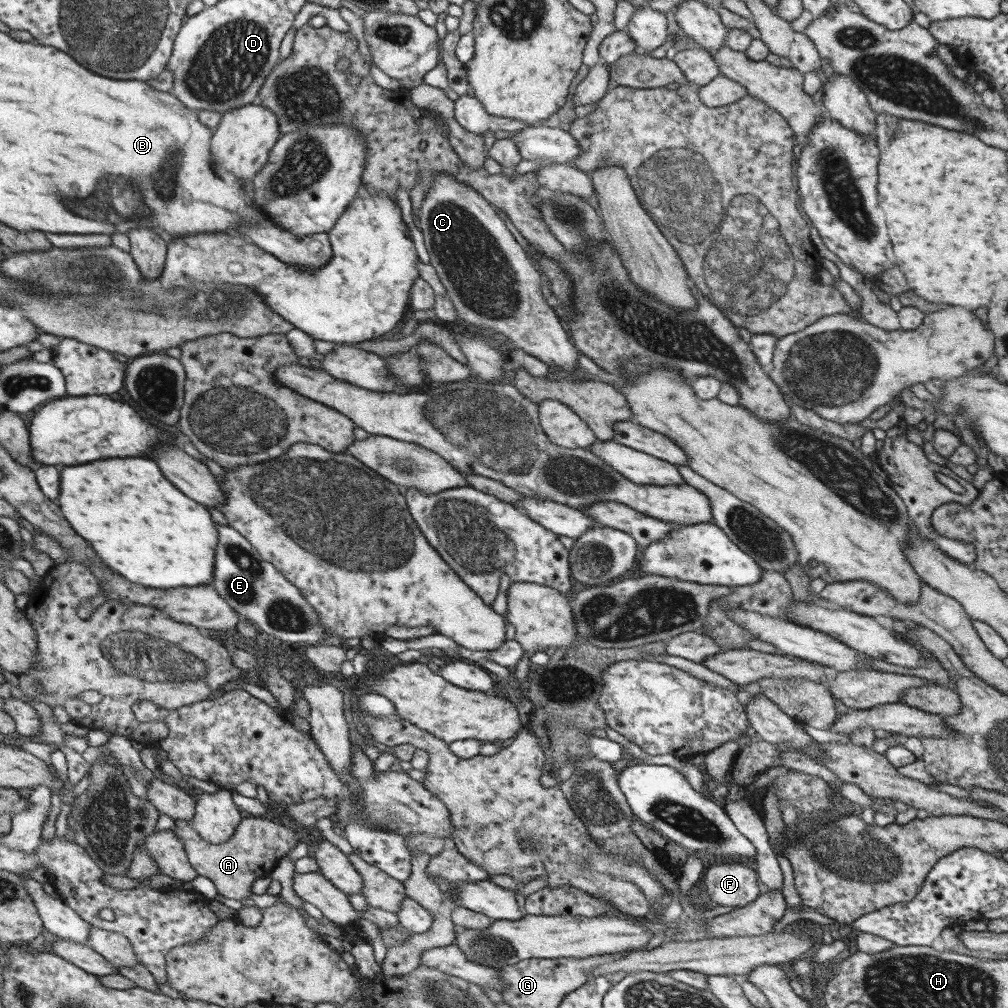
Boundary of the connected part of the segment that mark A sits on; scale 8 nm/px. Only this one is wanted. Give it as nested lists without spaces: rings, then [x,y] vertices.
[[[244,814],[239,821],[233,836],[227,841],[217,844],[203,841],[187,822],[173,820],[174,827],[171,828],[175,837],[183,843],[183,849],[193,871],[196,875],[209,878],[215,885],[217,894],[231,900],[245,900],[251,894],[252,882],[262,876],[269,875],[271,869],[287,851],[297,846],[297,834],[292,829],[285,828],[275,818],[264,816],[251,816]]]

